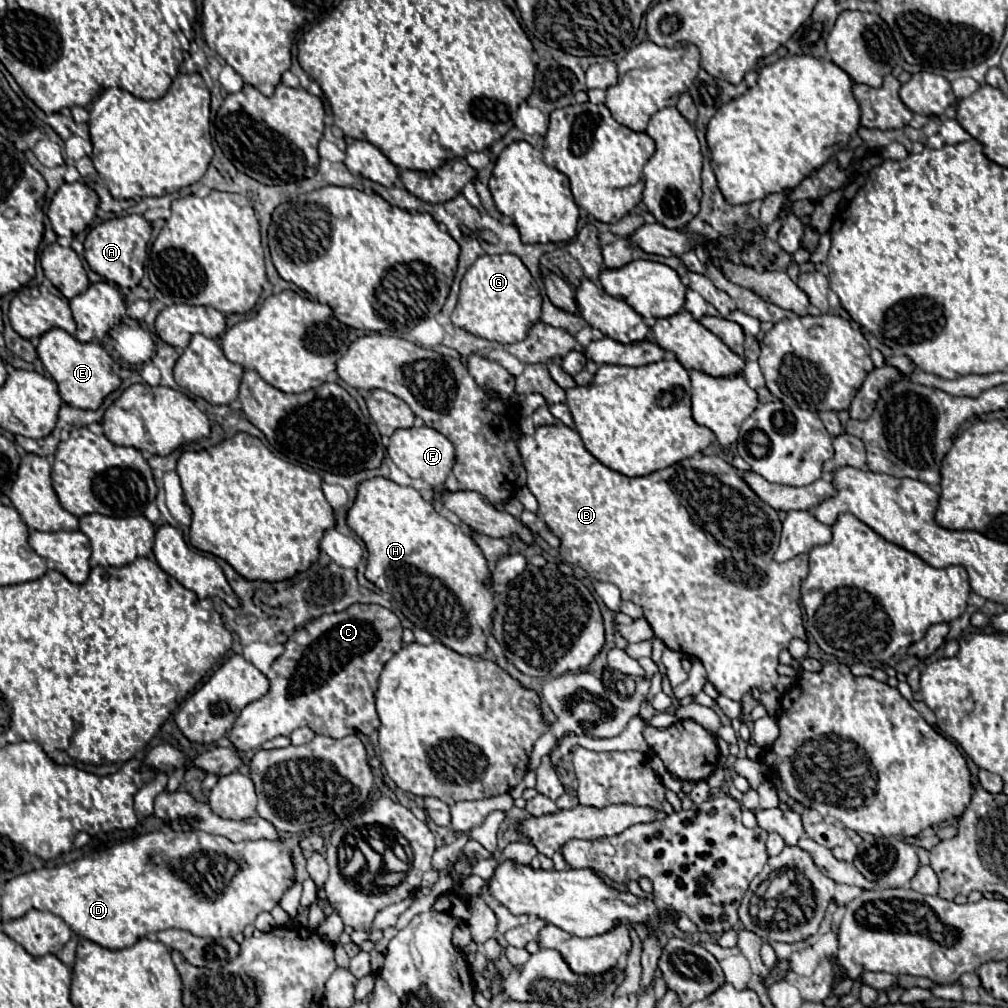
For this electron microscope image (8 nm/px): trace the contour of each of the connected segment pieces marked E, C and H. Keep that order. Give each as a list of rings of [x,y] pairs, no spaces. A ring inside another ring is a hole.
[[[52,328],[38,340],[38,358],[42,360],[44,368],[50,372],[50,376],[58,382],[60,396],[66,404],[82,408],[82,410],[98,410],[108,394],[120,388],[122,380],[118,376],[120,366],[108,356],[108,352],[94,342],[82,344],[68,332],[60,328]]]
[[[354,604],[348,610],[324,614],[308,622],[300,630],[294,630],[286,640],[284,654],[272,664],[270,672],[266,674],[270,680],[268,694],[248,704],[230,730],[228,738],[232,740],[234,748],[240,752],[254,750],[276,736],[290,736],[290,732],[300,726],[308,726],[316,734],[330,738],[344,738],[350,734],[370,736],[380,728],[380,718],[374,706],[378,676],[384,664],[402,648],[402,630],[404,628],[398,616],[378,604]]]
[[[372,478],[372,480],[366,480],[358,486],[358,496],[356,496],[356,502],[354,506],[348,510],[348,526],[364,540],[366,544],[366,550],[368,550],[368,566],[366,566],[366,578],[378,586],[384,594],[390,594],[396,602],[402,604],[402,614],[418,628],[424,628],[428,630],[436,640],[440,640],[444,646],[452,648],[454,652],[458,654],[464,654],[464,656],[482,656],[486,650],[488,650],[488,638],[492,636],[492,614],[496,610],[496,604],[494,604],[494,590],[490,586],[490,568],[488,568],[488,562],[482,554],[482,550],[476,546],[476,542],[472,540],[470,532],[464,530],[462,526],[458,524],[452,524],[448,518],[444,518],[442,514],[438,514],[432,506],[432,502],[426,502],[418,490],[414,490],[412,486],[398,486],[396,482],[388,480],[388,478]]]

